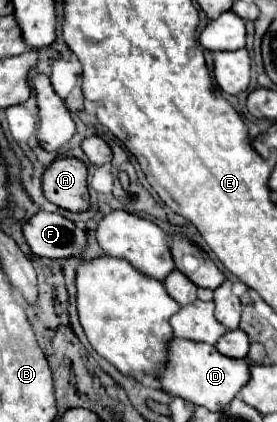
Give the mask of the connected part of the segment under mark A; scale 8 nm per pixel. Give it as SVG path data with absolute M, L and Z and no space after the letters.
M56 158L42 176L44 196L70 212L86 212L90 206L86 188L86 164L78 158Z

